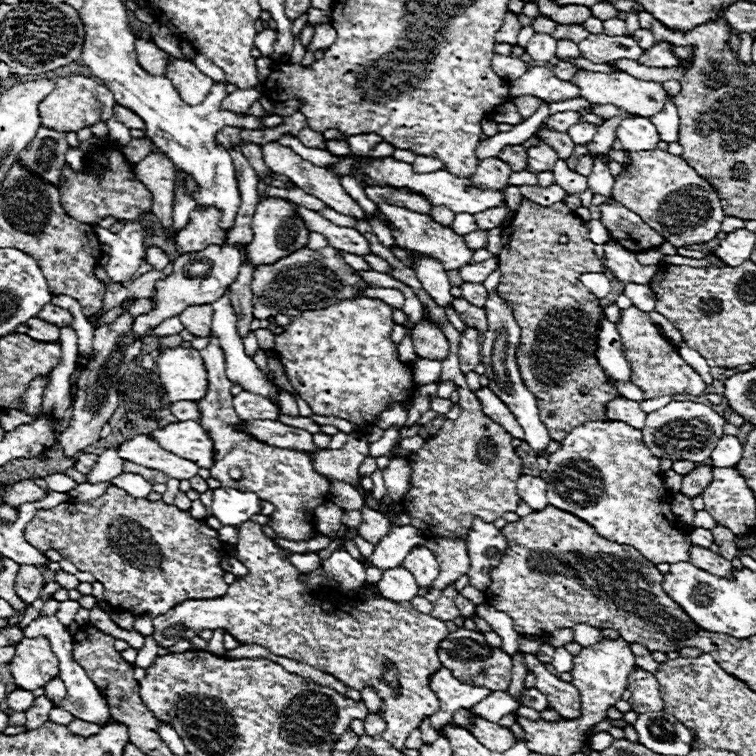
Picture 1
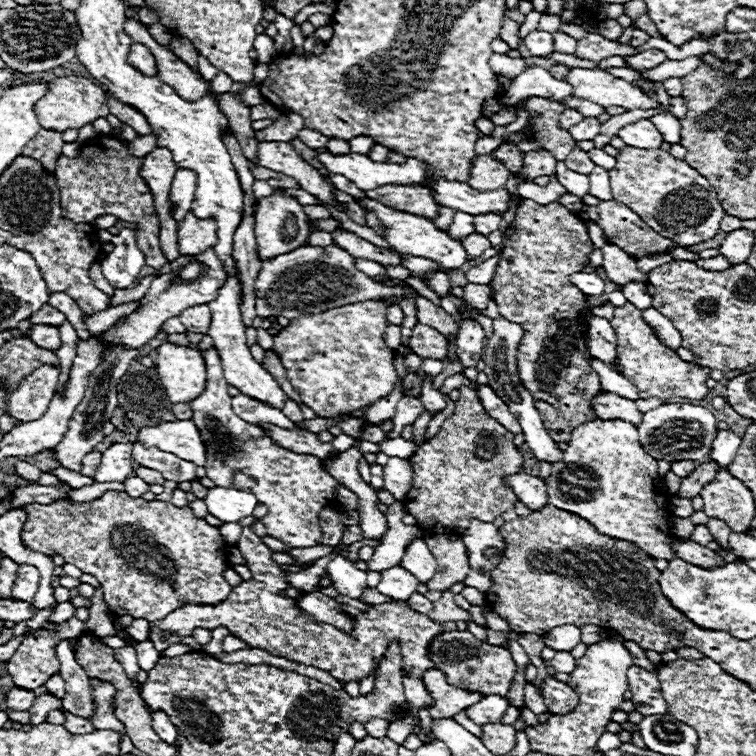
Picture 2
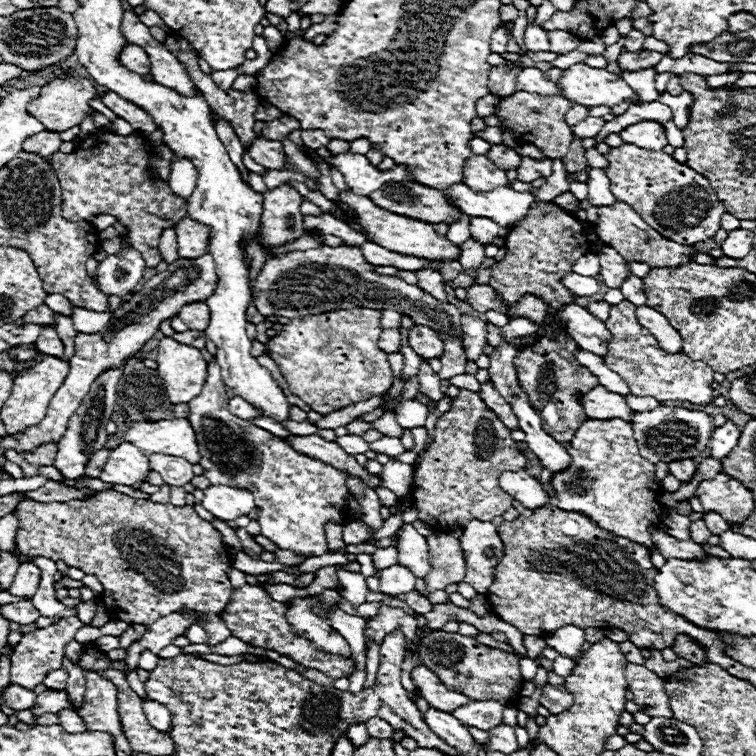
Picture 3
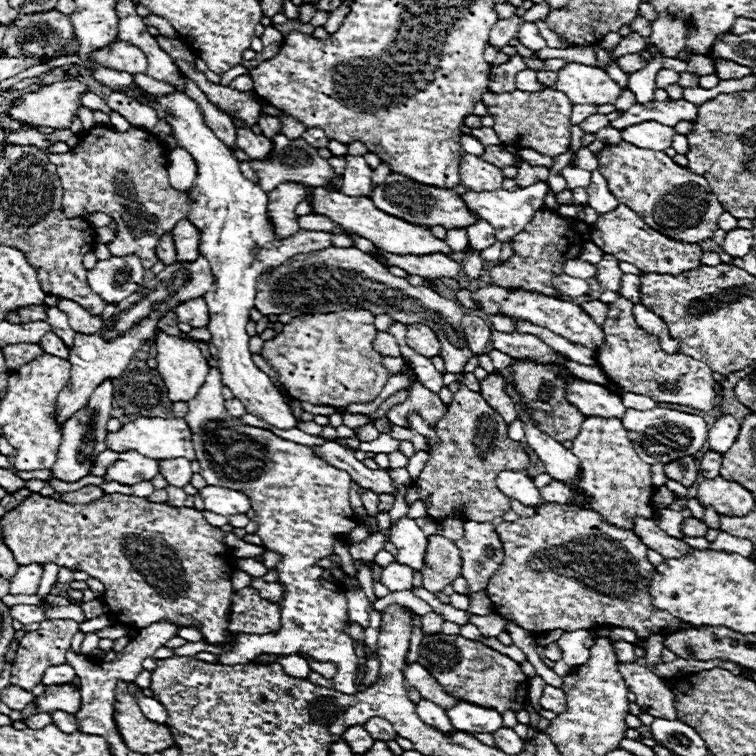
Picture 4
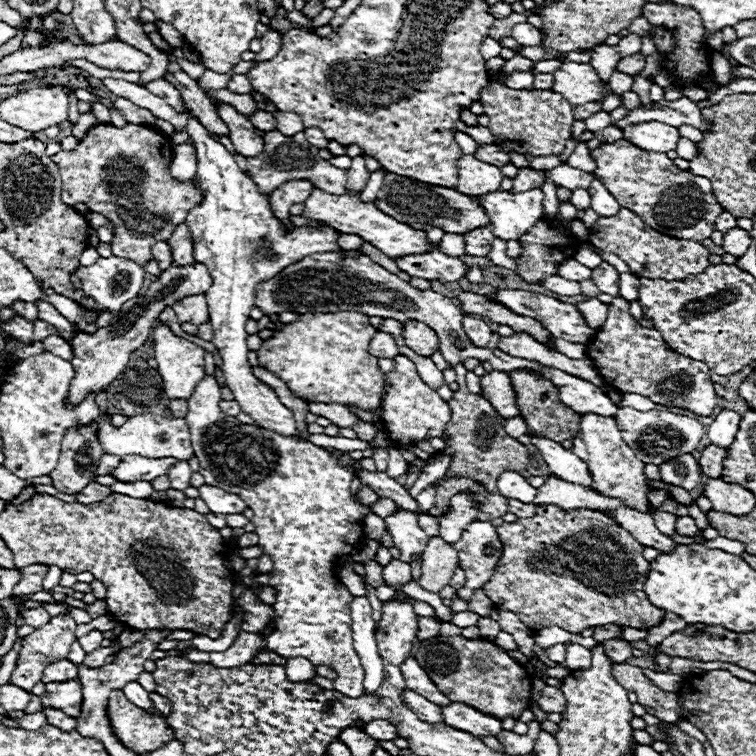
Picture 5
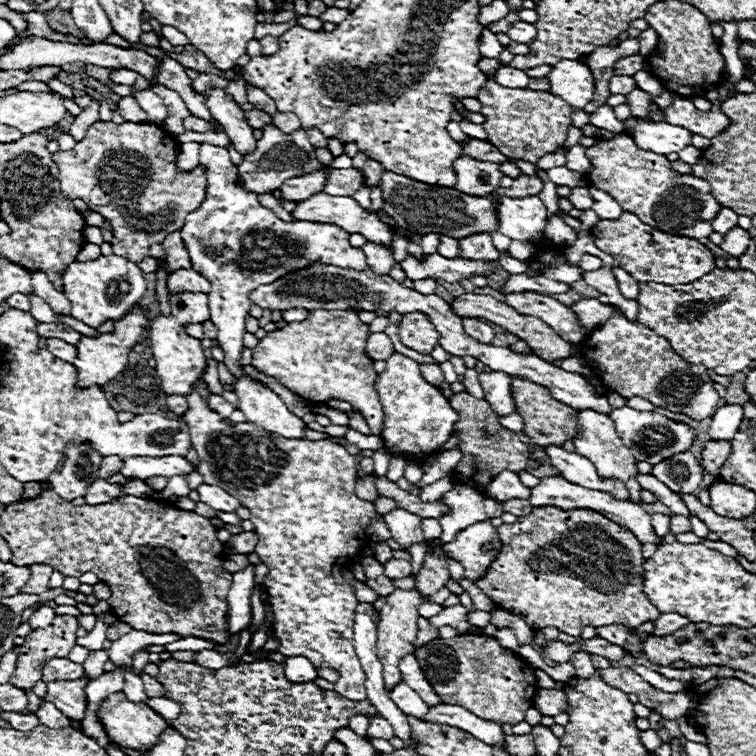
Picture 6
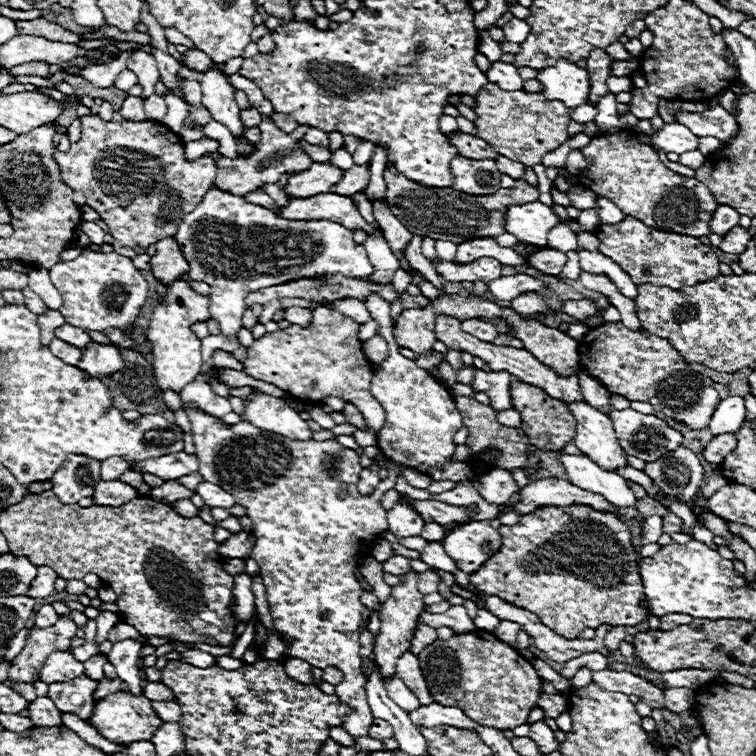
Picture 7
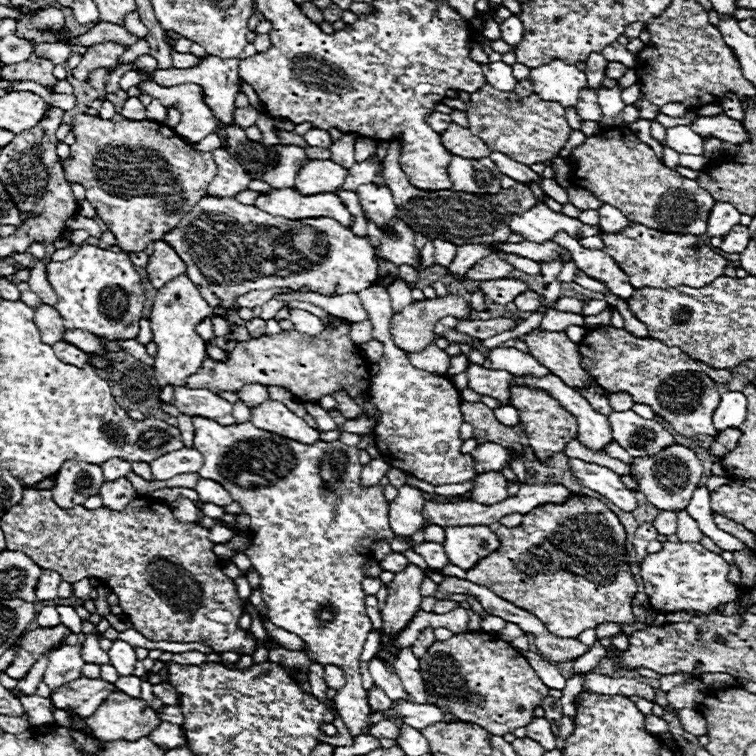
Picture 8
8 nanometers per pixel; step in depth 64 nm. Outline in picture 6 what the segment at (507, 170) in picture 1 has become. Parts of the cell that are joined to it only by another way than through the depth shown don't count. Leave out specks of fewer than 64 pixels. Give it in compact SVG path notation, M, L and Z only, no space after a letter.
M460 156L454 162L456 172L456 190L462 190L464 194L492 194L500 188L502 172L498 170L498 164L494 162L480 162L468 156Z

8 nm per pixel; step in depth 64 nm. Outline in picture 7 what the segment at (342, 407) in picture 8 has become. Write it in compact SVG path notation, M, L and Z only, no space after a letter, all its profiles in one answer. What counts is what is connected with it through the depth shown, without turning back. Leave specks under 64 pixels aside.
M350 402L346 404L346 408L342 410L342 414L346 416L346 422L348 422L348 424L352 424L352 426L356 426L356 428L360 428L360 430L368 430L368 426L366 426L362 414L360 414Z

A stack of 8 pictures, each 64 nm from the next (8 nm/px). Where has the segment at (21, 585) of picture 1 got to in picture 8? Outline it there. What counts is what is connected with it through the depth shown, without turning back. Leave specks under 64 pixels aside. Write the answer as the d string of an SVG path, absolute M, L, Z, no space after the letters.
M42 570L40 578L38 578L38 586L36 586L36 598L38 600L54 600L58 594L58 584L62 582L62 576L54 570Z

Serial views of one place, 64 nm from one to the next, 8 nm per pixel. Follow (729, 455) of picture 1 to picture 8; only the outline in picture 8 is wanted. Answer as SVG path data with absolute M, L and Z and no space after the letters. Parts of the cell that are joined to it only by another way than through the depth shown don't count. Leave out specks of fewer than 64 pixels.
M726 392L722 394L722 400L718 408L714 410L714 426L718 432L734 426L740 428L742 422L746 420L746 396L742 392Z

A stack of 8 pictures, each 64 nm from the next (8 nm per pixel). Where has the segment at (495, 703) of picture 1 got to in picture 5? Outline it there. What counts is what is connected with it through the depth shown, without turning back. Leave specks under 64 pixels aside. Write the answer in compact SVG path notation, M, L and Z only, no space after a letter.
M452 702L450 706L442 708L442 718L448 726L466 730L474 736L496 736L502 730L502 722L498 718L490 718L490 714L482 714L480 710L460 702Z

